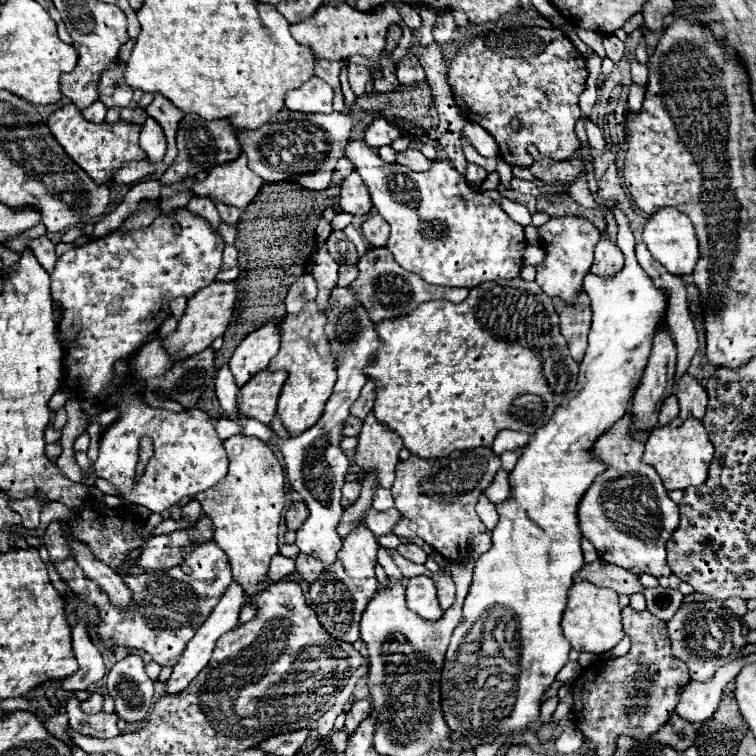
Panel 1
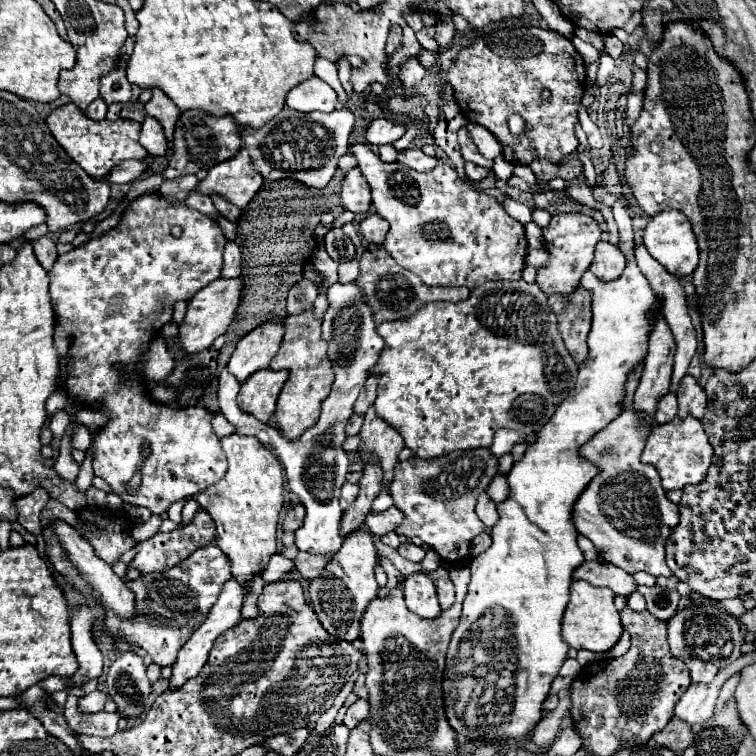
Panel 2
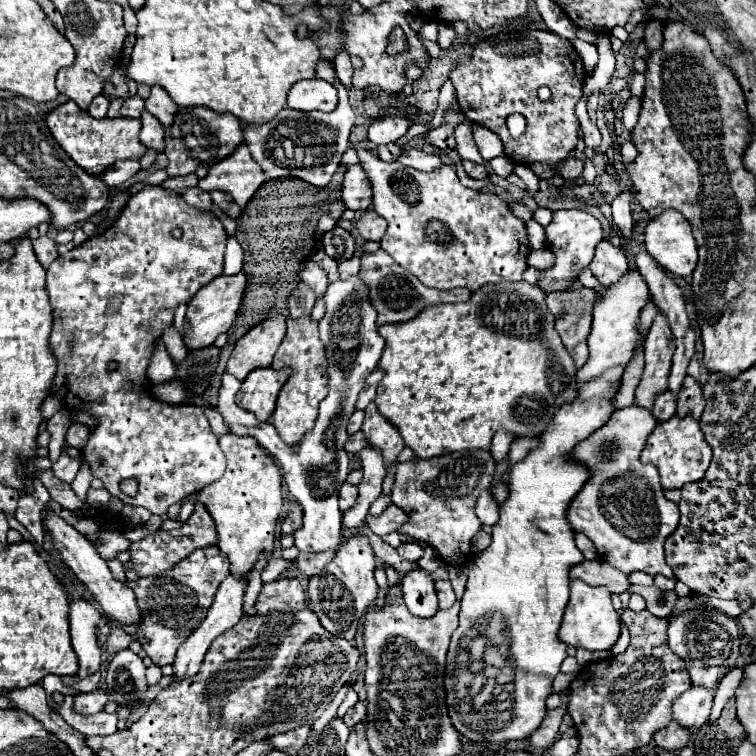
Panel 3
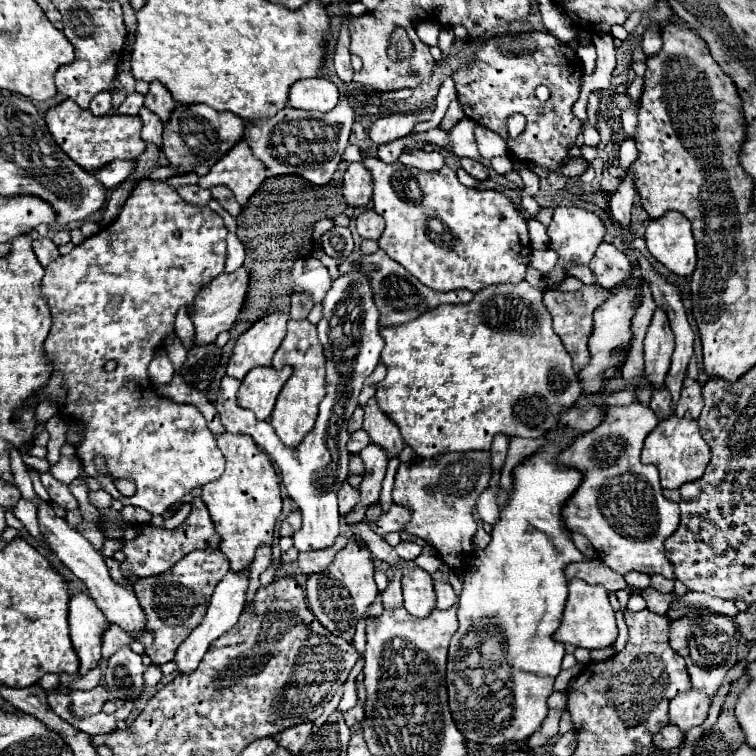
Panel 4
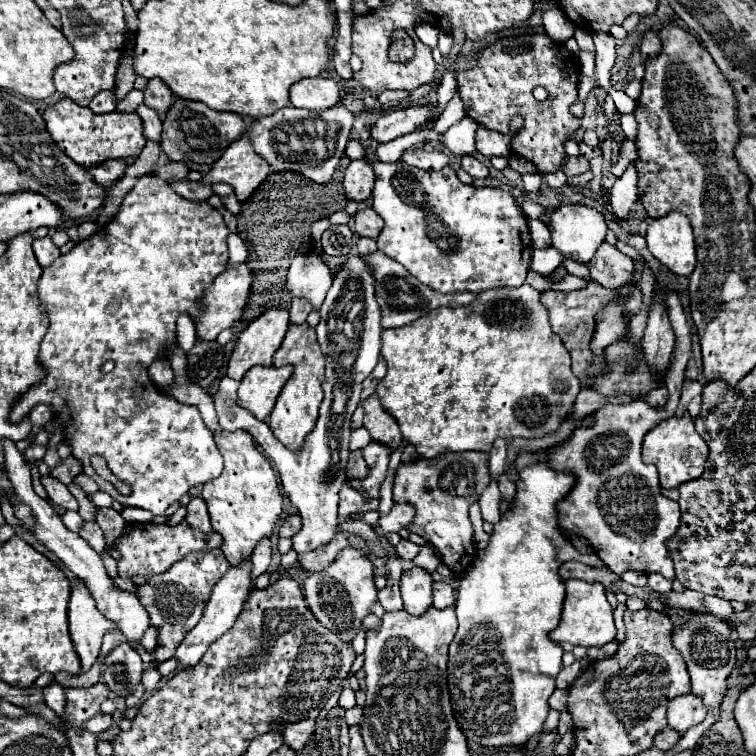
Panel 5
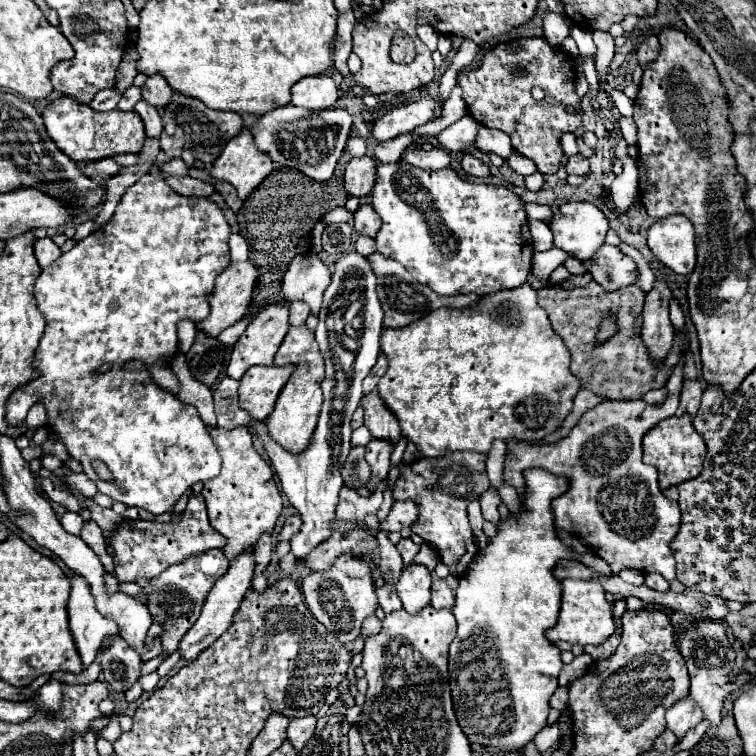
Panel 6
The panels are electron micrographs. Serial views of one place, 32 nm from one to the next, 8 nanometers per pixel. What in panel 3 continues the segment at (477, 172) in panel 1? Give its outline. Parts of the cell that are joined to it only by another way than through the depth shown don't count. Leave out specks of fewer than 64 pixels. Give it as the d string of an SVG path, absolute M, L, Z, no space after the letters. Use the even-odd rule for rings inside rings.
M462 160L462 166L466 170L466 174L470 178L486 178L488 172L486 172L486 166L482 164L476 164L476 162L470 162L470 160Z

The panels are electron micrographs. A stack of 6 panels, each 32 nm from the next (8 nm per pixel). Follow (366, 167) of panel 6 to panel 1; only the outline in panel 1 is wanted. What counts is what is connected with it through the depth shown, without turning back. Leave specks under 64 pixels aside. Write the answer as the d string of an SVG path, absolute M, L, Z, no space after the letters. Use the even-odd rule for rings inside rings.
M352 170L352 174L342 182L340 208L342 208L342 212L350 212L356 216L368 214L372 208L368 186L364 184L364 180L360 178L360 174L356 170Z

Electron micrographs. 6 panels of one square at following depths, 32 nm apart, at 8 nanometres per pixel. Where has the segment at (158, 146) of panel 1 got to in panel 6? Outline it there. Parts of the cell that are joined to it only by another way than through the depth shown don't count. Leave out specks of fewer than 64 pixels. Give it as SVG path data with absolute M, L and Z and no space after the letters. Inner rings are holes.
M140 100L140 102L136 102L134 110L136 110L136 112L142 116L142 120L144 120L146 136L154 136L154 138L158 138L160 132L162 132L162 120L160 120L160 112L158 112L158 108L152 106L152 104L148 104L146 100Z

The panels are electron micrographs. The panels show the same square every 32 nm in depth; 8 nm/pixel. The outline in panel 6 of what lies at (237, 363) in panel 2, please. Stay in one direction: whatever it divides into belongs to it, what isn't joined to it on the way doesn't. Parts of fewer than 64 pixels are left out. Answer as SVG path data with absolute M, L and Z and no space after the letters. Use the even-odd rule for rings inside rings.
M272 304L260 312L232 350L228 376L240 380L250 366L272 366L274 354L288 334L288 306Z

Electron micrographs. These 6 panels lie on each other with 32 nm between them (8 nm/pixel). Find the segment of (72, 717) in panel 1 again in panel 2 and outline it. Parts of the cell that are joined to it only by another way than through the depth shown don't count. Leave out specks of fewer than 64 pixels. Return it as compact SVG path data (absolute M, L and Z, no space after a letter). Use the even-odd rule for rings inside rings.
M68 696L64 716L68 726L78 734L92 734L92 736L112 736L118 730L120 714L96 712L96 714L82 714L76 710L76 696Z

